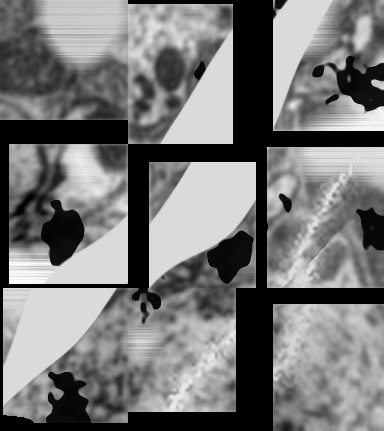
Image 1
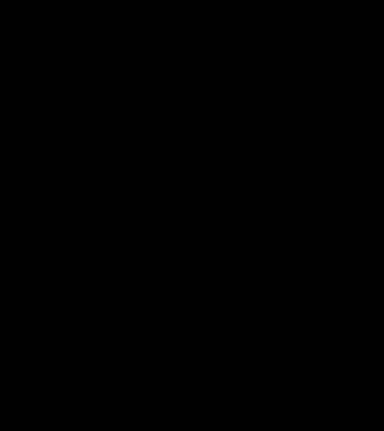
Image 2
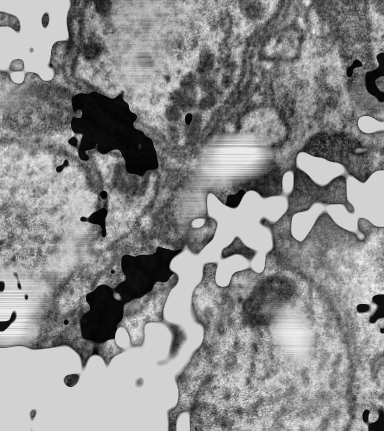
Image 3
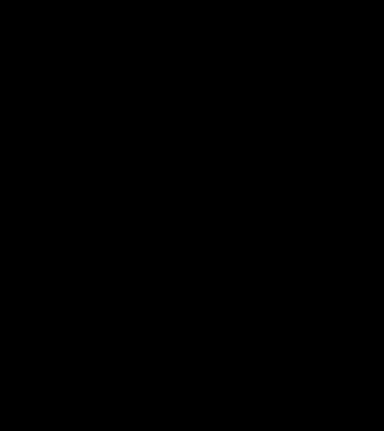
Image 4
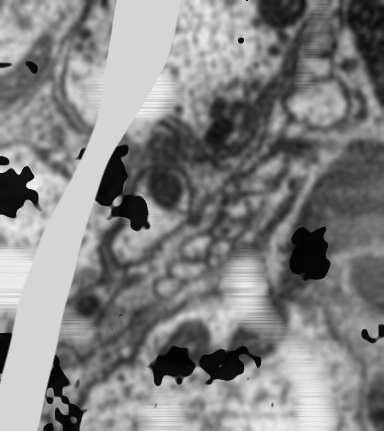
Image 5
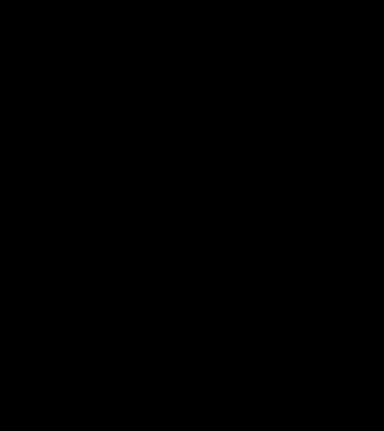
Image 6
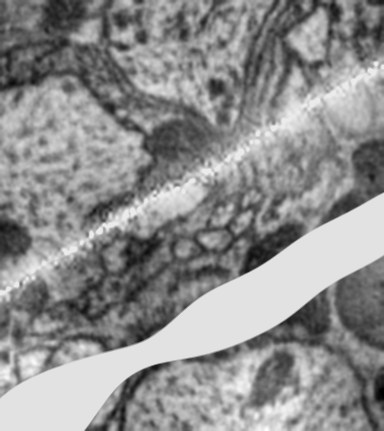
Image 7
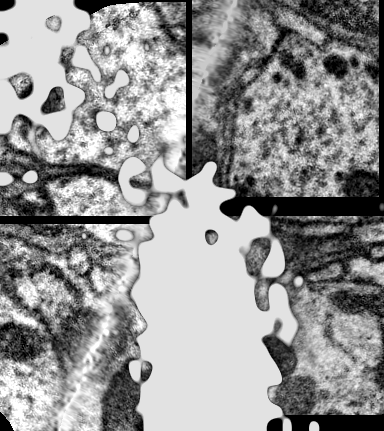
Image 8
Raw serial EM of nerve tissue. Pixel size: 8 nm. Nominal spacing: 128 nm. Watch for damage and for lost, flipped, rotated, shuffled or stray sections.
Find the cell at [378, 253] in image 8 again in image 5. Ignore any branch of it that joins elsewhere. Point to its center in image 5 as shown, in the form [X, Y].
[323, 43]

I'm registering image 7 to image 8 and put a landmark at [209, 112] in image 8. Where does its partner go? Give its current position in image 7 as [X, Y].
[152, 126]

